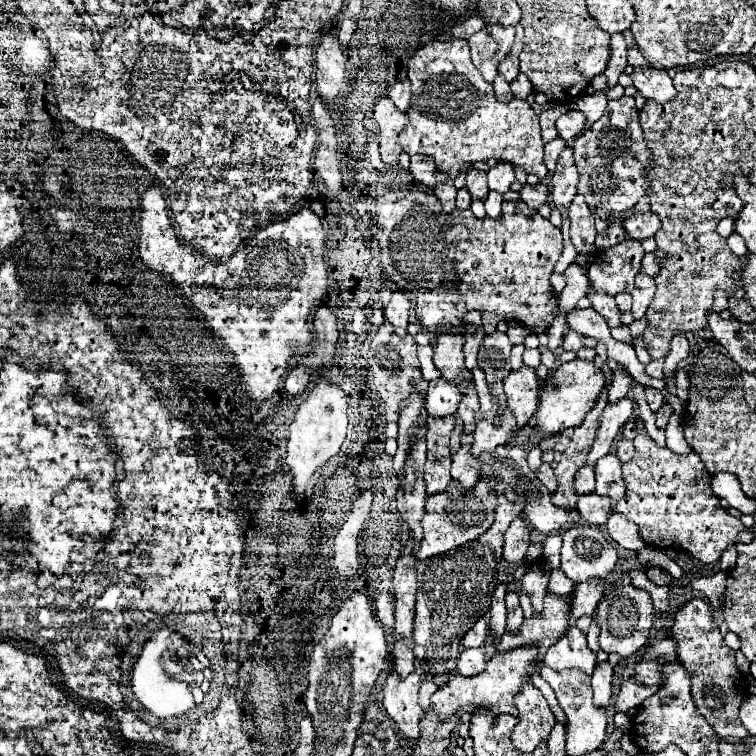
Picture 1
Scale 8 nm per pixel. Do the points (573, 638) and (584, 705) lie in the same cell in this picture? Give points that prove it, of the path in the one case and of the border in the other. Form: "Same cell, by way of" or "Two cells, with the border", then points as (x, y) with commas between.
Two cells, with the border (542, 665), (551, 667), (553, 670), (556, 671), (563, 671), (567, 669), (582, 670), (585, 671), (585, 674), (591, 676)

